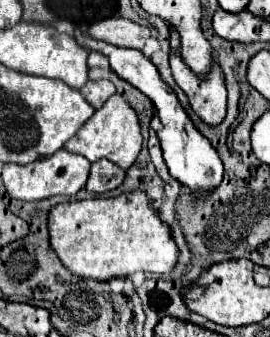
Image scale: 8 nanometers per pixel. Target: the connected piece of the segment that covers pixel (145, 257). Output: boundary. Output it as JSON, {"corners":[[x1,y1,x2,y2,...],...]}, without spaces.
{"corners":[[143,191,113,199,85,199,59,203,49,213,51,247,63,267,81,279,109,281,133,273,171,273,181,255,171,227,151,207]]}

